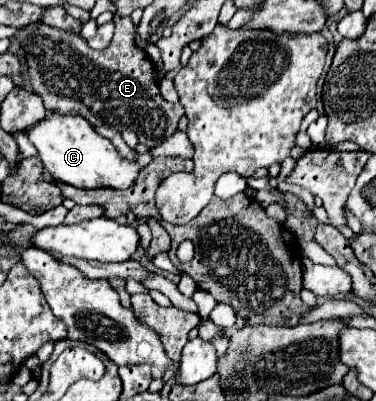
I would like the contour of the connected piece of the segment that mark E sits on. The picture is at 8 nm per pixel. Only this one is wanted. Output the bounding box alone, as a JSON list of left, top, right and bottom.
[16,16,184,148]

